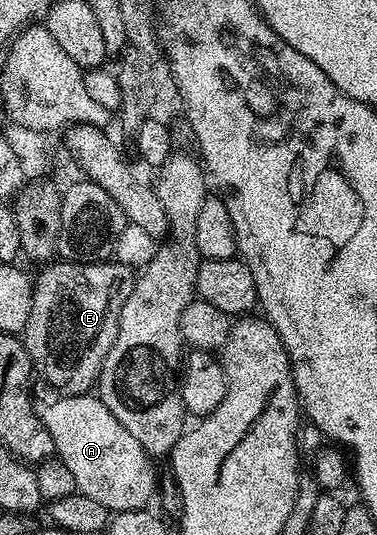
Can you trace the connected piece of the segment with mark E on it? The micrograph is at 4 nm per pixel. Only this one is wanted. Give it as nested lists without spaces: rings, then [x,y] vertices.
[[[119,261],[106,262],[59,262],[46,265],[39,278],[34,279],[31,287],[31,307],[29,320],[25,320],[25,328],[21,335],[23,346],[31,357],[31,365],[44,383],[61,394],[85,394],[98,383],[99,373],[103,367],[109,348],[117,340],[121,308],[135,287],[137,277],[132,267]]]

